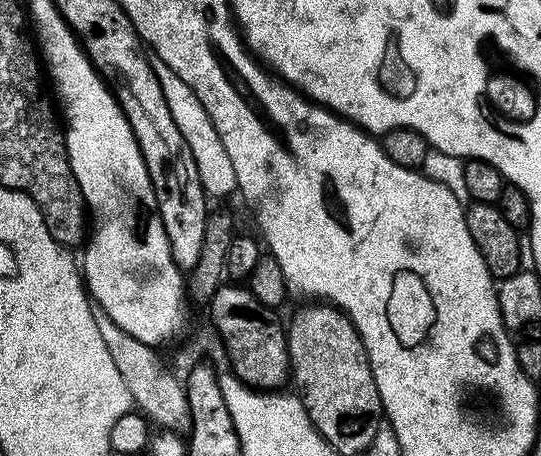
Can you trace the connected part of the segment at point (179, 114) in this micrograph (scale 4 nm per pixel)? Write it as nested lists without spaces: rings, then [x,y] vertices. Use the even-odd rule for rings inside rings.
[[[150,56],[150,68],[160,78],[160,90],[164,90],[164,98],[168,102],[168,110],[172,110],[172,118],[176,126],[180,126],[180,134],[184,134],[184,142],[188,142],[188,150],[192,150],[192,158],[198,167],[200,182],[207,197],[235,195],[238,183],[236,170],[232,170],[232,158],[224,150],[224,142],[220,142],[220,134],[216,134],[212,118],[208,118],[208,110],[200,106],[200,98],[186,84],[184,78],[176,78],[174,69],[164,66],[160,57]]]

